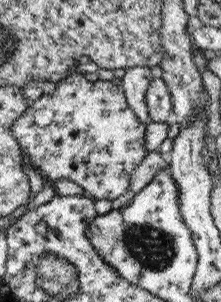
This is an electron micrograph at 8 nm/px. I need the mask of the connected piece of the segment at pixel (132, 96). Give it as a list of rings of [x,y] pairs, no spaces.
[[[130,67],[124,71],[119,85],[127,107],[133,111],[135,117],[143,125],[147,125],[150,122],[145,103],[145,90],[151,78],[151,72],[148,67]]]

